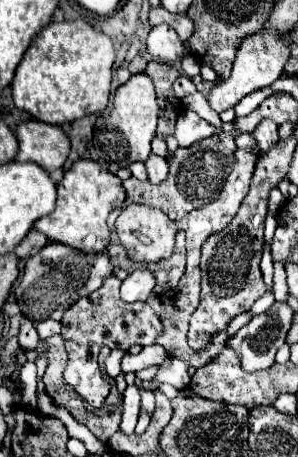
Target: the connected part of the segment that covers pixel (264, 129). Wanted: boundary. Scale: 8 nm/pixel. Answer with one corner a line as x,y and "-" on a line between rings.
263,119
257,129
253,131
253,137
261,149
261,153
265,153
267,149
271,149
277,141
279,141
279,131
277,131
277,123
271,119

